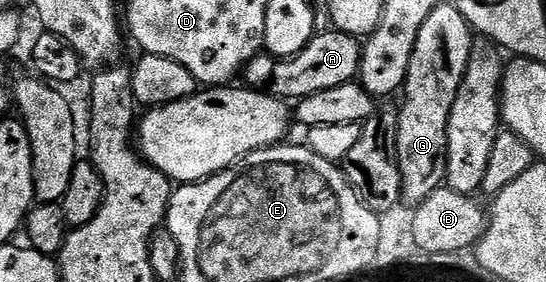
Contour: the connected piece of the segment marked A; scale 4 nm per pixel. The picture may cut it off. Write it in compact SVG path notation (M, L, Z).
M329 29L329 34L317 33L315 38L302 48L293 58L276 58L273 54L261 52L254 60L250 60L242 71L247 89L257 90L260 94L271 94L272 97L281 100L299 100L306 96L314 96L314 92L322 92L326 88L338 88L338 84L346 84L353 81L360 72L361 43L353 38L351 34L341 34L339 30Z

